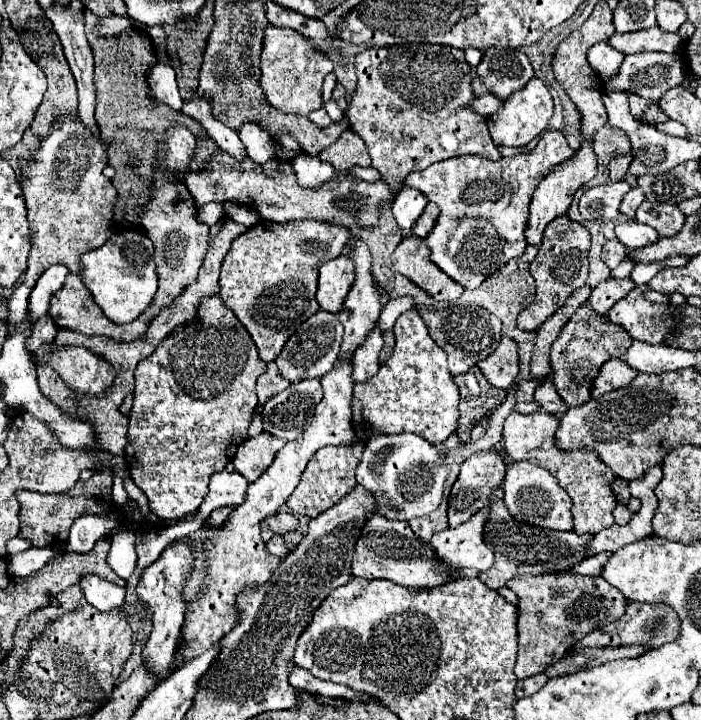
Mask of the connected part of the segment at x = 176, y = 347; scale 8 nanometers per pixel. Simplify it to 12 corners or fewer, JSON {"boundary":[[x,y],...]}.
{"boundary":[[220,297],[134,375],[124,457],[158,519],[200,507],[268,367]]}

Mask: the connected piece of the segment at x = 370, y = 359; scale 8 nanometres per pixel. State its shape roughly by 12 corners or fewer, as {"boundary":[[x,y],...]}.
{"boundary":[[378,327],[352,357],[352,381],[370,381],[380,369]]}

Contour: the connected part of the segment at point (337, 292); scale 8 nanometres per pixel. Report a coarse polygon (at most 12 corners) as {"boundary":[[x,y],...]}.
{"boundary":[[346,255],[320,267],[316,297],[338,313],[354,283],[354,261]]}

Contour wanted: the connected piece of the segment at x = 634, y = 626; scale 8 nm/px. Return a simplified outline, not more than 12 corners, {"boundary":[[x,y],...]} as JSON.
{"boundary":[[630,601],[622,619],[594,629],[572,649],[658,647],[676,641],[670,605]]}

